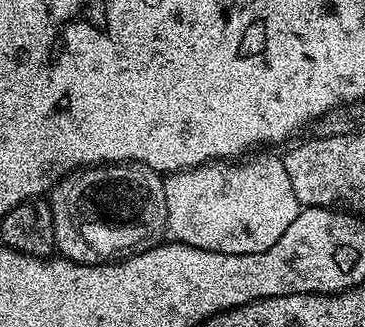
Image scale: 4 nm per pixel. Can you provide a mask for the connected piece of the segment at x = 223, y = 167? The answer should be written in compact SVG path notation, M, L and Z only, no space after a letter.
M282 157L247 161L212 160L190 172L170 175L163 183L166 237L226 254L256 254L273 248L285 228L297 220L301 207L293 196L293 184L289 184Z

